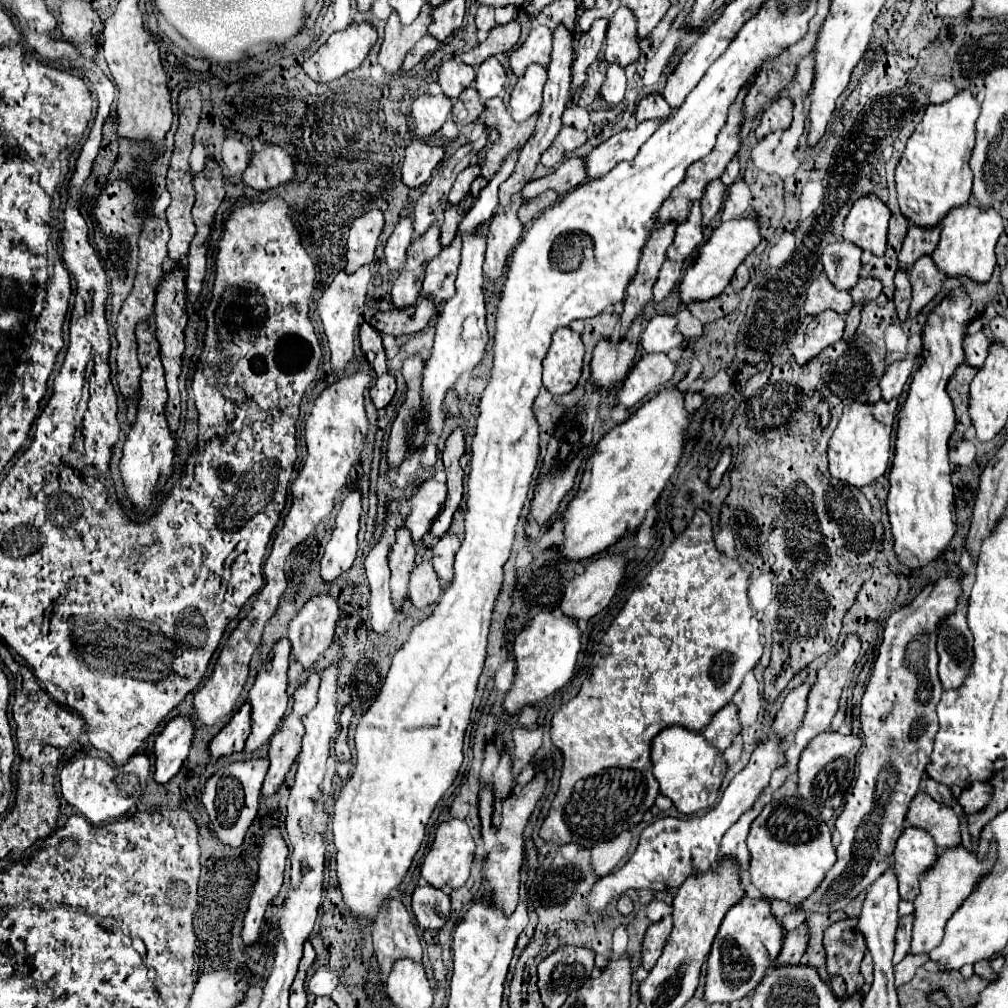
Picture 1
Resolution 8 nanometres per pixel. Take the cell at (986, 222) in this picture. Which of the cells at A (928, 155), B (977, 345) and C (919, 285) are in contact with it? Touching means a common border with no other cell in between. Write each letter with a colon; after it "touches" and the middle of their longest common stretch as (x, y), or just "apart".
A: touches (953, 209)
B: apart
C: touches (937, 267)

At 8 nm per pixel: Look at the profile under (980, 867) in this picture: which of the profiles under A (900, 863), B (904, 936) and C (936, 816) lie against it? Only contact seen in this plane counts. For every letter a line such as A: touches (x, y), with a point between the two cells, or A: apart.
A: touches (924, 873)
B: touches (911, 933)
C: touches (949, 846)

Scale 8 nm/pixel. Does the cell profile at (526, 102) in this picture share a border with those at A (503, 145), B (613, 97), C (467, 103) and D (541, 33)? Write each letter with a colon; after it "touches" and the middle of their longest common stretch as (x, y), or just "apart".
A: touches (523, 120)
B: apart
C: apart
D: touches (531, 64)

